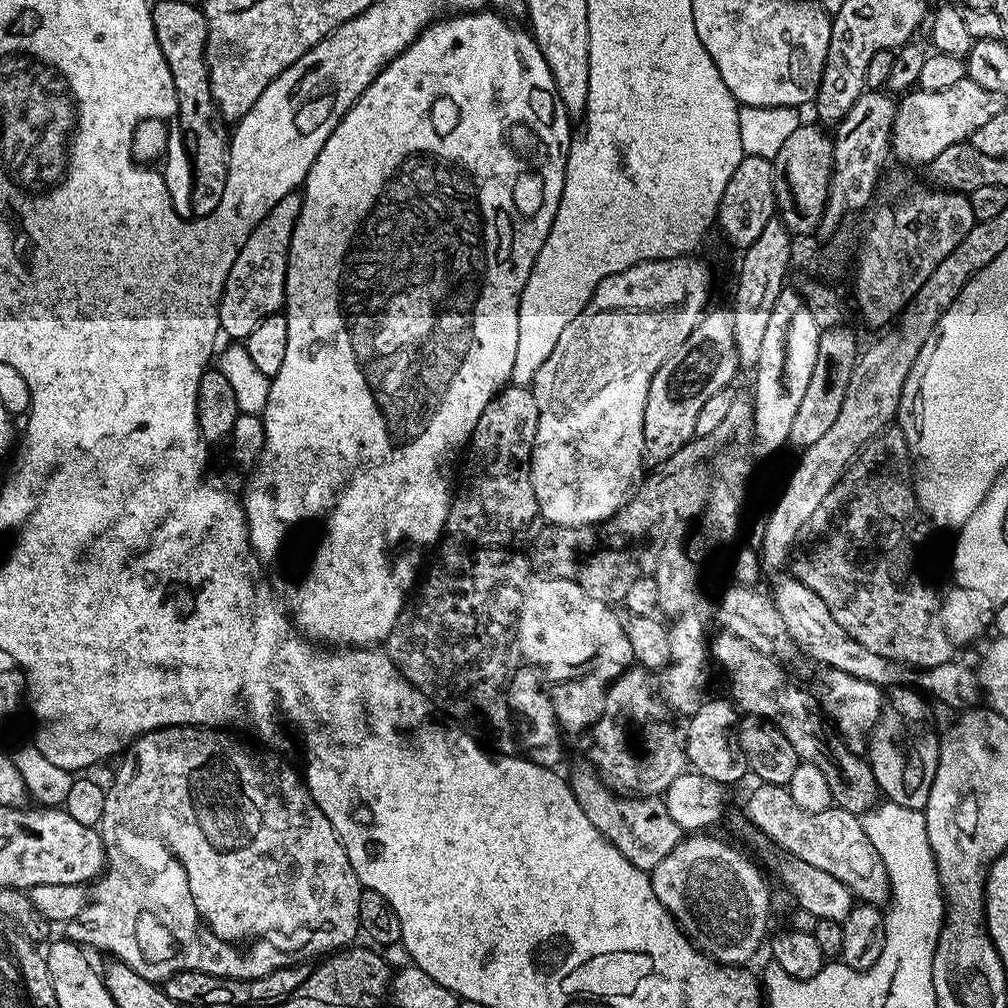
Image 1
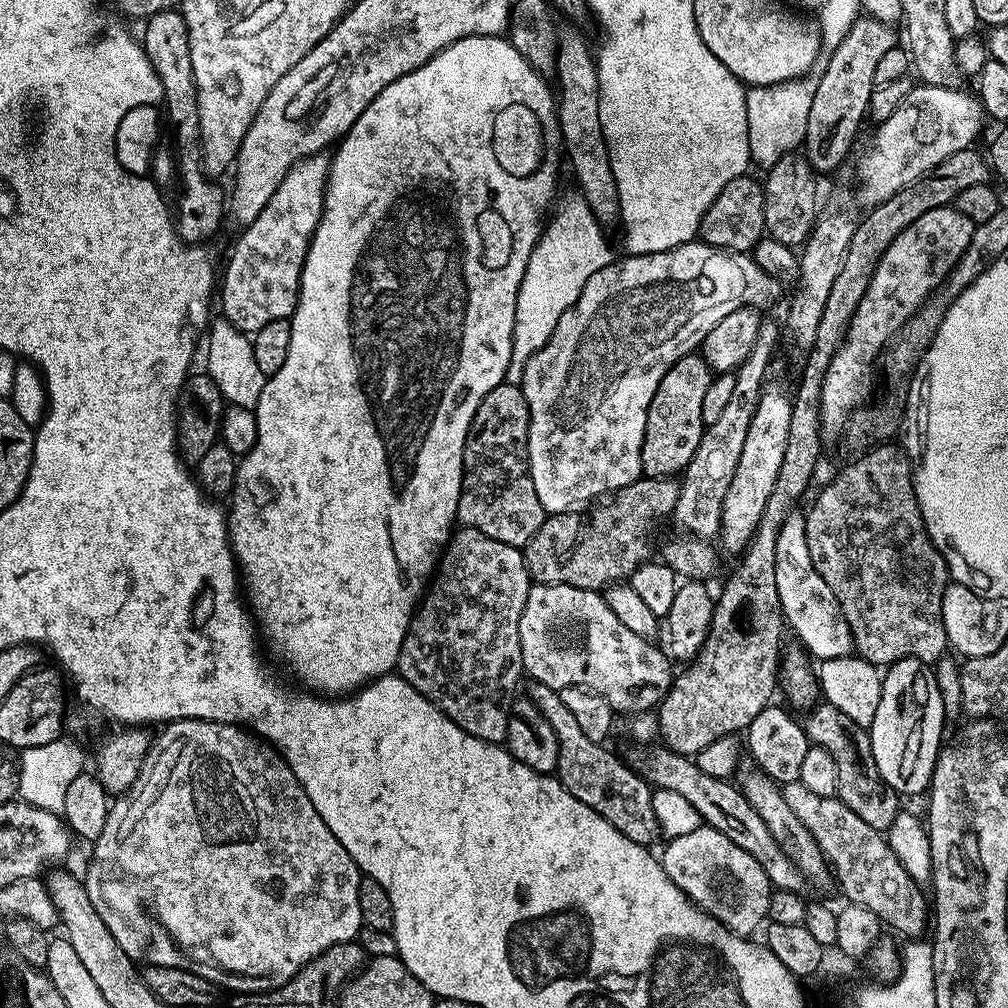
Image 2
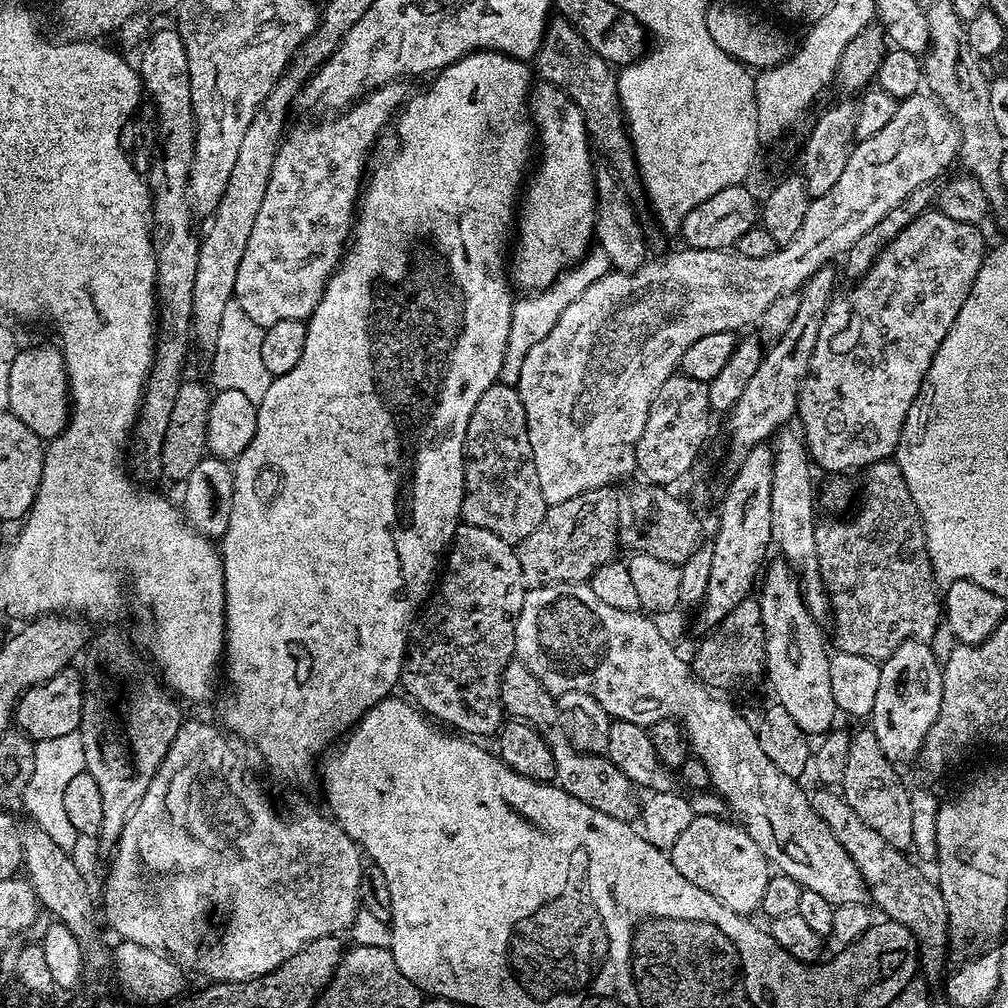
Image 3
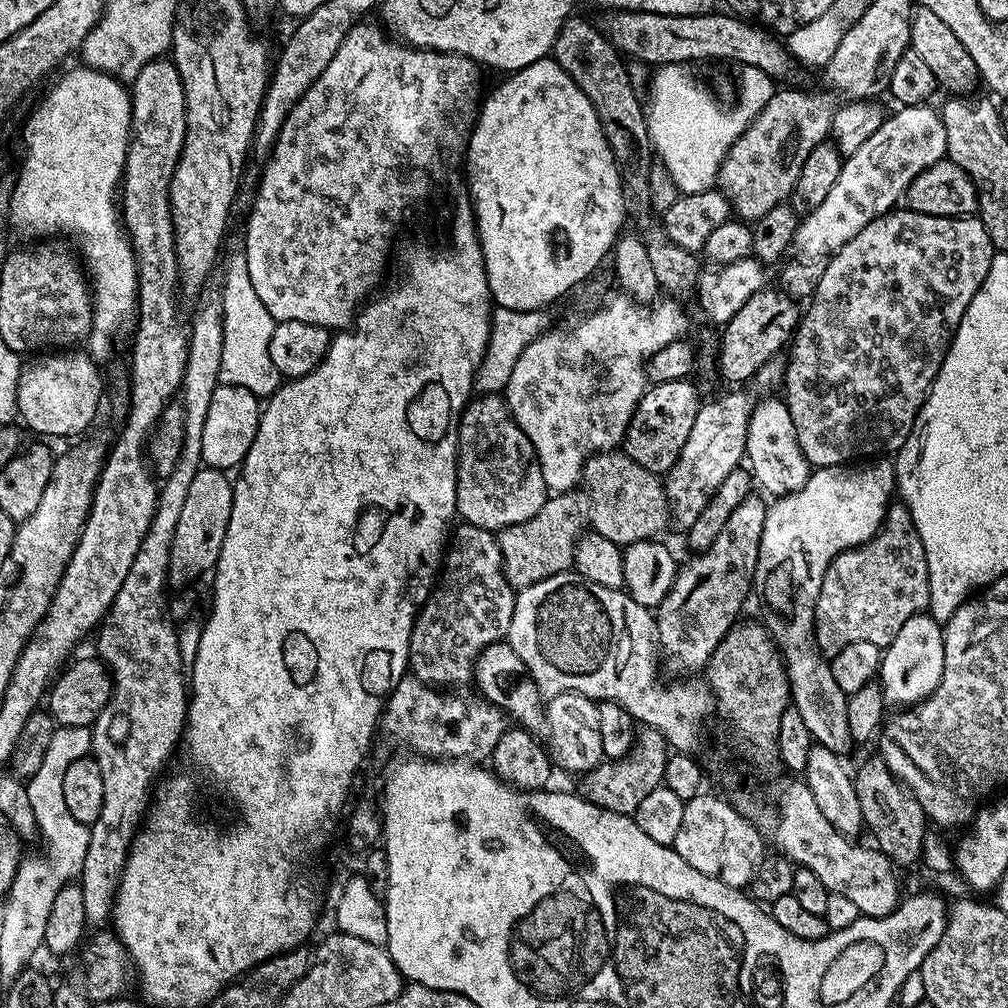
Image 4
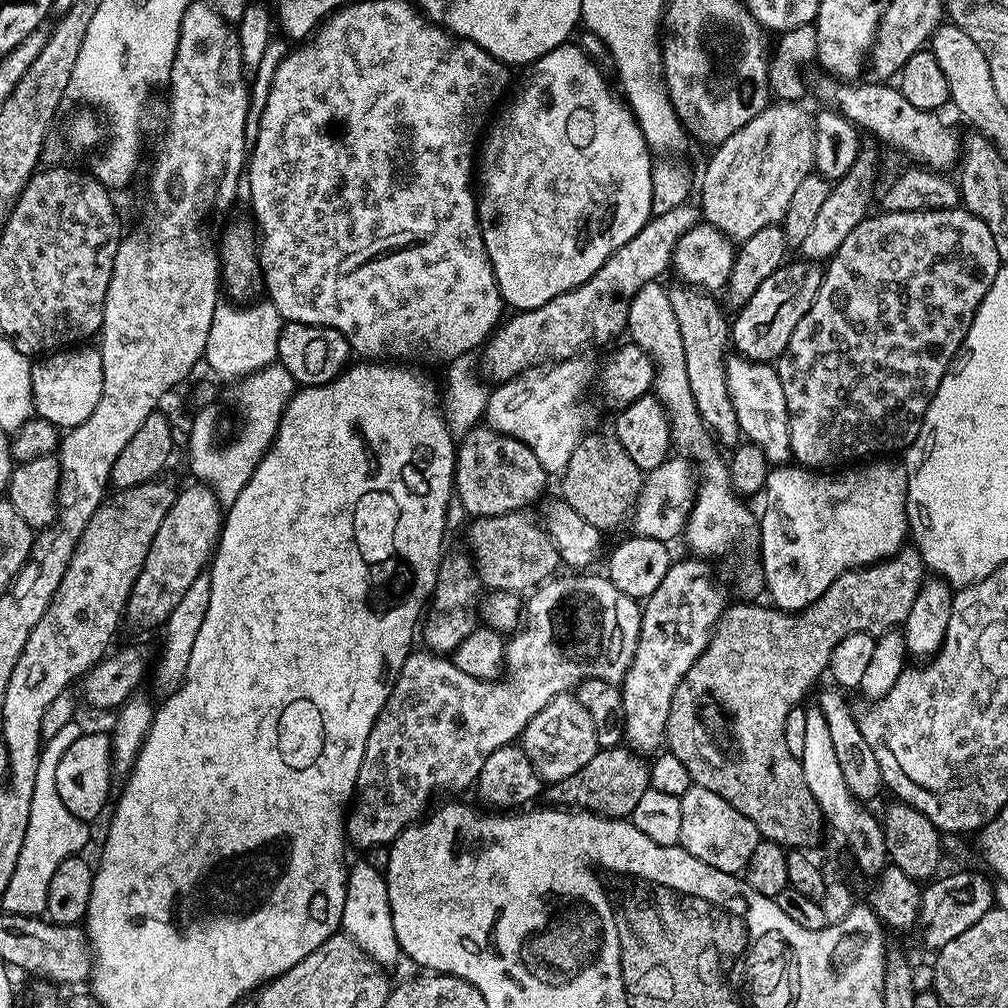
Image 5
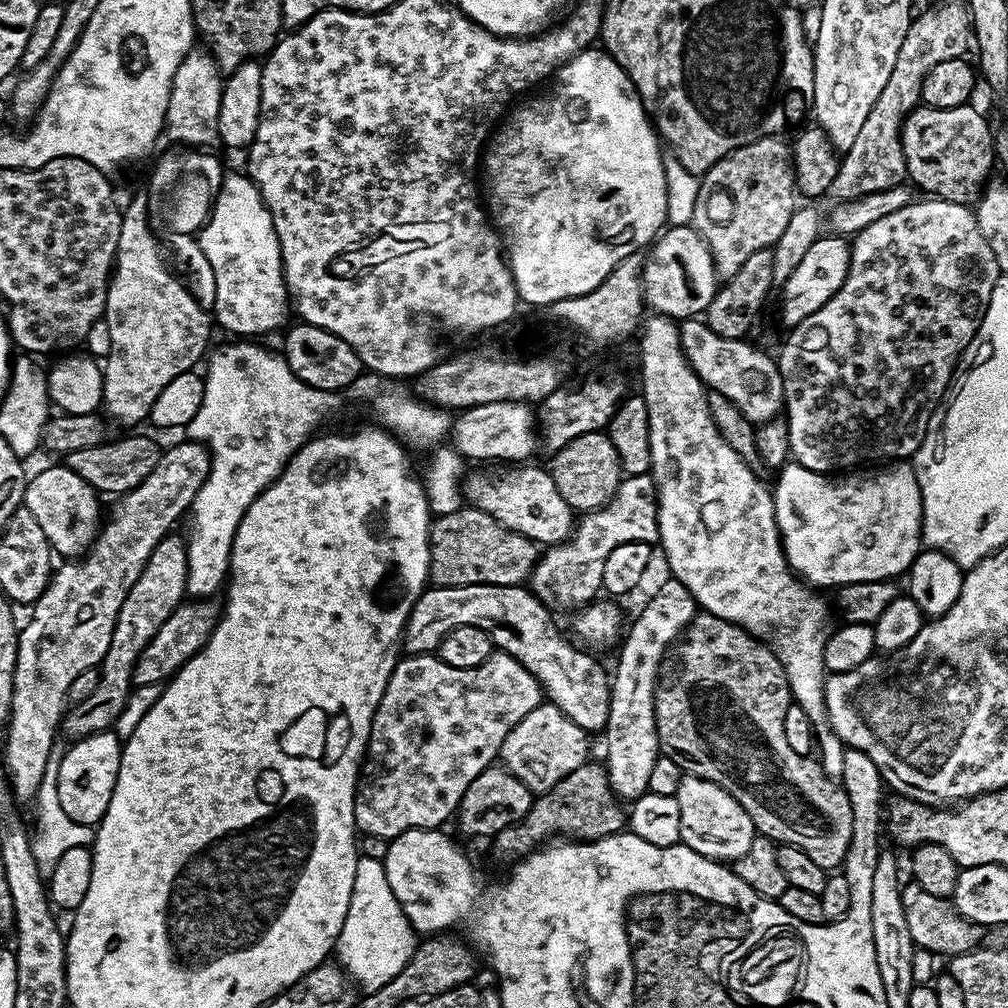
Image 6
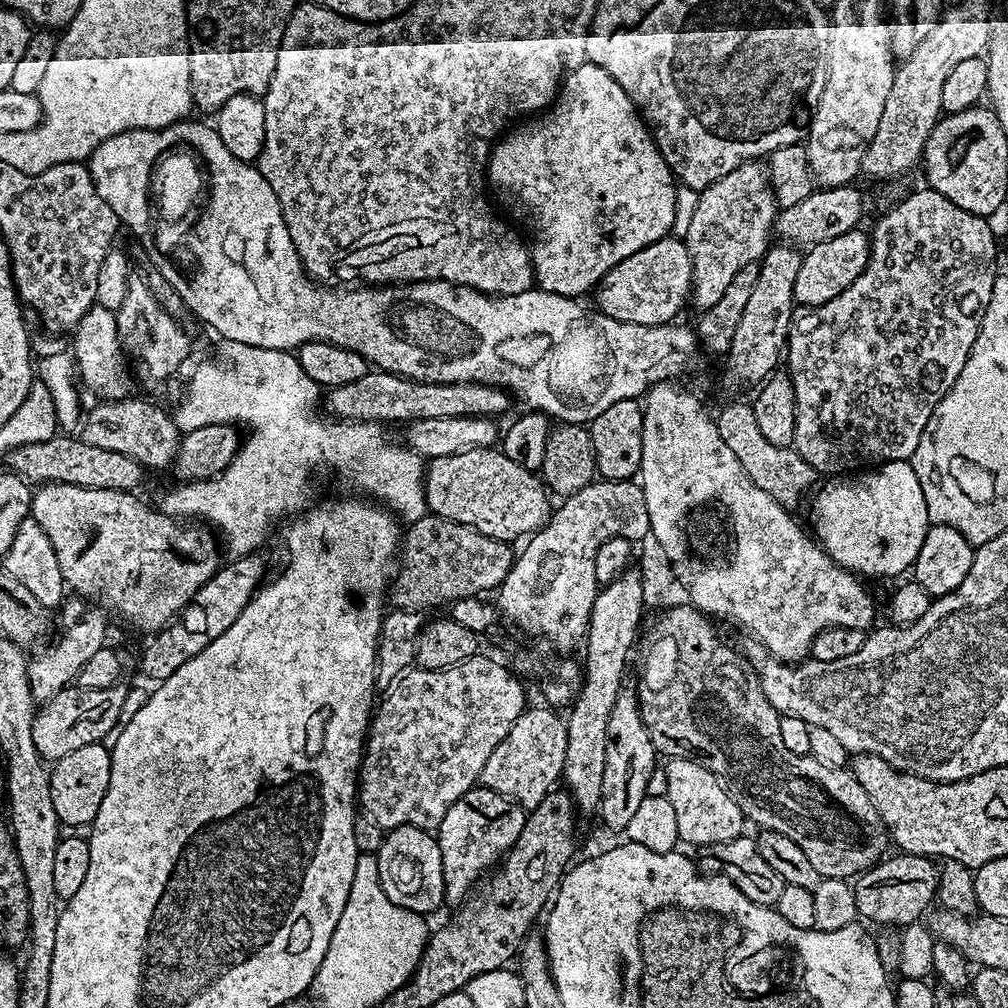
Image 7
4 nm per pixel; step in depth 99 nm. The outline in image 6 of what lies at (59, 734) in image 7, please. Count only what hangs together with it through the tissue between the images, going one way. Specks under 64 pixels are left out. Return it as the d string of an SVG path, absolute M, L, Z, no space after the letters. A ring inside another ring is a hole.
M169 534L160 540L158 546L154 548L154 553L147 560L146 567L143 568L142 574L138 580L130 588L130 593L126 596L126 600L122 604L122 609L118 612L118 619L114 626L114 633L111 634L109 649L104 655L100 663L100 684L96 688L94 694L73 705L64 715L61 721L61 729L64 734L68 734L69 739L76 740L90 733L107 731L114 723L121 711L125 708L128 701L128 695L133 687L132 676L134 666L137 664L138 658L142 654L142 650L150 642L150 638L158 632L158 629L170 614L183 603L186 596L185 584L188 581L188 554L187 545L176 534Z

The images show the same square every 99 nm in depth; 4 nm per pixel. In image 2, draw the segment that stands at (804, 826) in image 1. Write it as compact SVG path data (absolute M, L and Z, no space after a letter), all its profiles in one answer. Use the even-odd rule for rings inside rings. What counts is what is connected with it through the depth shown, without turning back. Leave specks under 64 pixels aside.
M799 779L783 785L782 791L786 806L794 810L798 822L802 822L818 842L835 883L840 883L844 891L843 899L850 904L877 909L883 923L908 936L904 938L923 937L930 920L930 904L925 889L906 874L906 866L898 862L885 833L874 826L866 826L866 822L862 822L862 818L858 818L858 814L854 814L854 810L836 796L810 794Z

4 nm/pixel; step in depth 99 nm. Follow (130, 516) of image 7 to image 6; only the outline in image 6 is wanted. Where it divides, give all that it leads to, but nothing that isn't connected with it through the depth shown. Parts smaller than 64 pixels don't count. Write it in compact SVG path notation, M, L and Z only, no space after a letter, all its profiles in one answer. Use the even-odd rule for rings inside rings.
M63 463L53 468L44 468L36 477L29 479L24 485L23 507L38 518L38 526L42 526L42 534L50 542L53 553L60 558L79 558L91 548L100 531L102 508L95 488L90 487L74 470Z

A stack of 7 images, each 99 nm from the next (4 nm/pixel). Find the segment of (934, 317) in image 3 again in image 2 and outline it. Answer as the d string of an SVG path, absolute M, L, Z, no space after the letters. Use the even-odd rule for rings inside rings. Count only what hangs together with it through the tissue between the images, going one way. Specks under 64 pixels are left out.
M955 207L935 208L906 226L906 230L890 242L890 248L882 254L878 270L874 270L870 286L851 319L847 338L836 351L823 380L820 429L827 441L845 433L852 413L867 401L872 388L872 368L874 372L874 365L884 349L959 262L970 246L975 229L972 220Z

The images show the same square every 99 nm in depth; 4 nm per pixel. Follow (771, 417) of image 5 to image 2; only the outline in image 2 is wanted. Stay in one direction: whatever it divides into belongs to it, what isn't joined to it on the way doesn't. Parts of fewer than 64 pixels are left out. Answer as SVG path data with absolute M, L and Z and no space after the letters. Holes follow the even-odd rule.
M789 514L778 530L778 542L774 550L774 578L778 578L780 610L787 627L800 639L803 651L817 661L853 655L852 631L834 598L829 577L819 572L810 558L810 546L806 542L804 516Z

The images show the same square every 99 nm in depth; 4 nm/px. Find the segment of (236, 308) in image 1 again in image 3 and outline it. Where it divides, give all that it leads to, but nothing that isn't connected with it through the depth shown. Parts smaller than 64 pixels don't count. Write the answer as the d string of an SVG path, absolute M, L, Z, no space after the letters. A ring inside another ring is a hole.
M393 82L373 88L347 110L332 118L337 120L329 124L316 124L313 128L296 128L293 132L291 129L280 141L280 149L276 152L274 166L270 170L270 182L266 182L266 198L262 198L258 219L250 229L242 262L238 262L238 278L234 282L235 301L260 328L269 328L274 326L274 322L283 320L307 321L318 306L328 287L328 279L340 263L351 237L354 209L362 191L370 153L377 147L394 113L406 99L406 91L400 84L403 83Z

